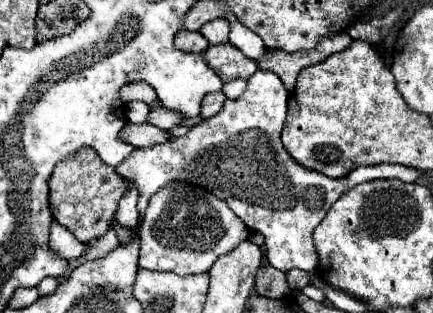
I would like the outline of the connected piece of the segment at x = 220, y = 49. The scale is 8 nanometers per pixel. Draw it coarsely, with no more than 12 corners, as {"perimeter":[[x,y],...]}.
{"perimeter":[[230,43],[210,45],[202,57],[224,83],[258,69]]}

